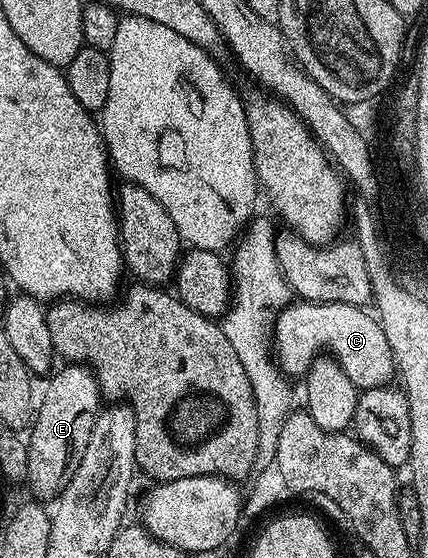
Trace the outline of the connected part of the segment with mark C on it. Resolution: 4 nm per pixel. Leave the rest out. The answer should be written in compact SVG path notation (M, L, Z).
M289 303L274 319L274 359L280 371L288 377L307 376L318 353L330 352L331 358L340 364L357 389L385 386L391 380L388 378L394 375L391 347L380 320L375 314L366 312L364 307L356 307L353 303Z

